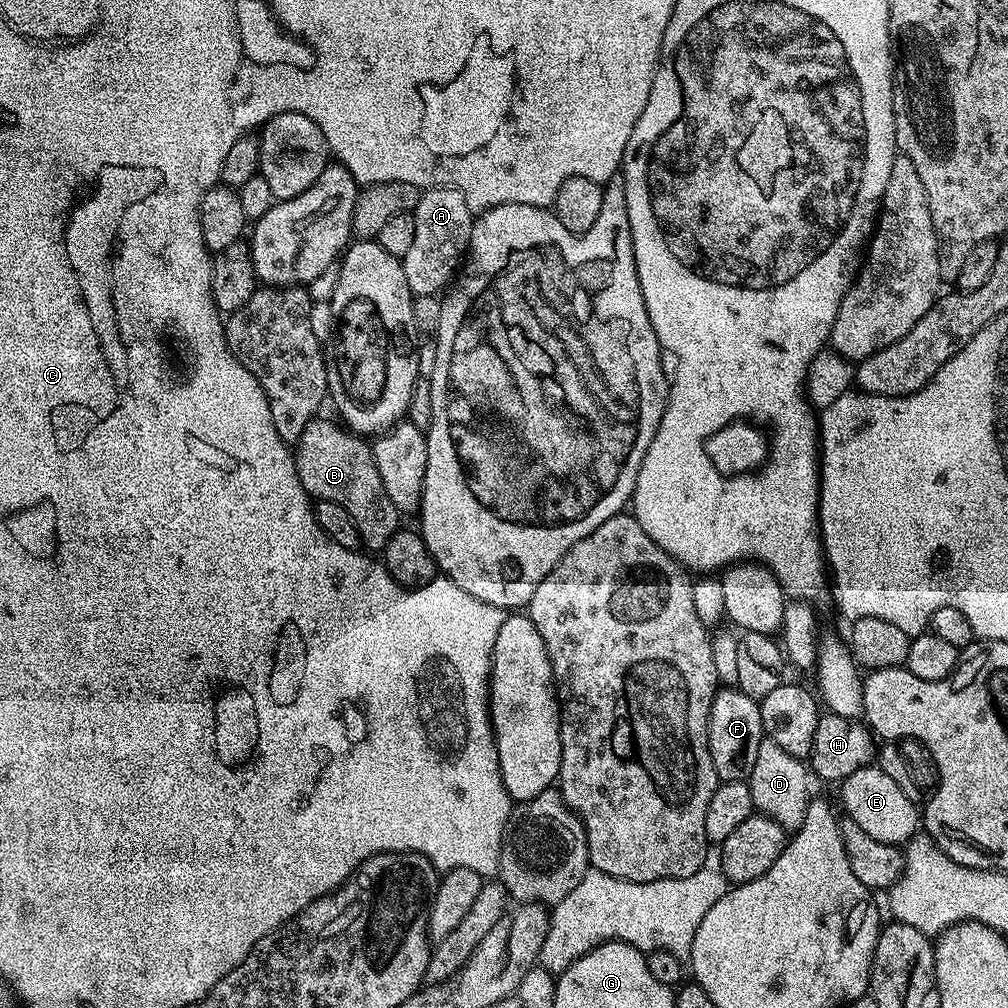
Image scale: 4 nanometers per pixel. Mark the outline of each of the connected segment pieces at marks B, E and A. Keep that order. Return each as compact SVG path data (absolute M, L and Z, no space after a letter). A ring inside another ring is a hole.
M320 419L309 421L294 445L300 484L309 497L342 506L342 510L346 510L346 514L350 514L358 526L360 542L365 549L383 550L389 537L401 527L402 516L394 502L390 502L386 486L382 486L382 474L378 474L378 466L372 457L372 444L339 423L331 424L328 420Z
M878 766L854 770L854 774L844 779L839 788L840 800L848 811L847 819L858 822L858 826L862 826L862 830L866 830L870 838L904 846L917 835L922 824L922 812L917 801L906 798L906 794L902 794L902 786L898 786L898 782L894 782L894 778L890 778L890 774L886 774Z
M429 188L421 195L414 213L414 243L402 257L406 282L413 297L443 293L453 283L472 241L473 223L470 201L458 189Z

